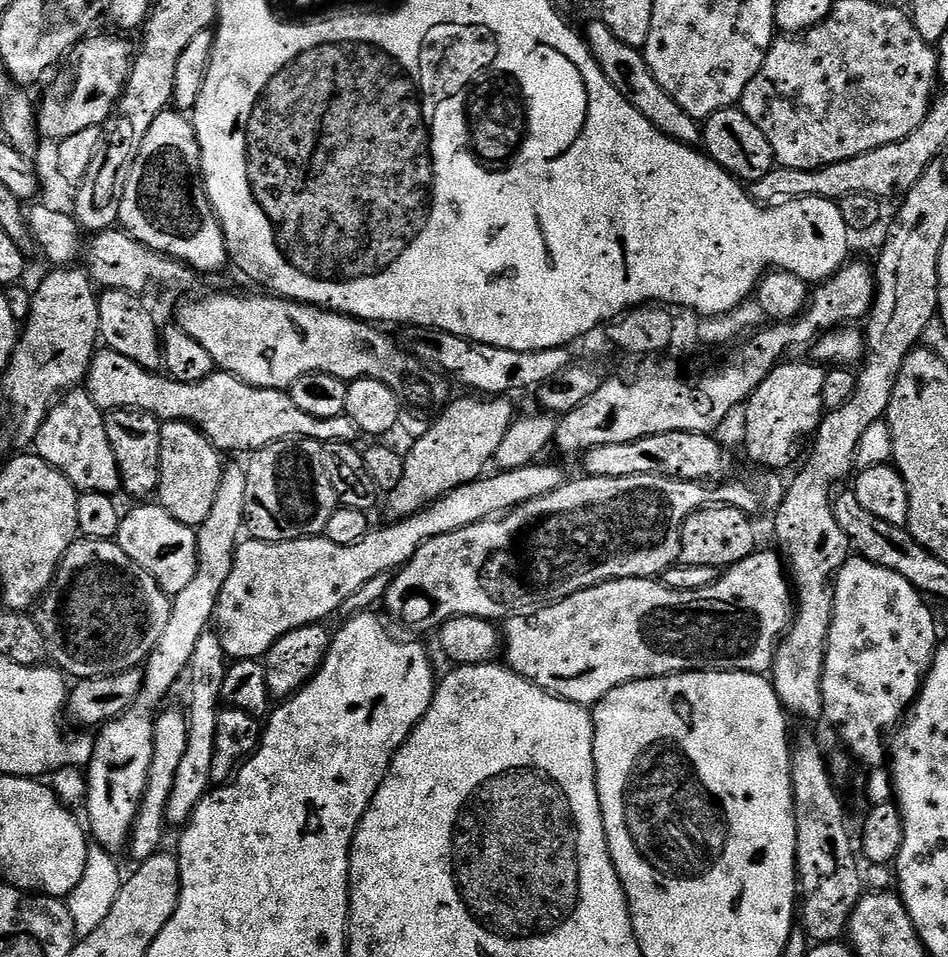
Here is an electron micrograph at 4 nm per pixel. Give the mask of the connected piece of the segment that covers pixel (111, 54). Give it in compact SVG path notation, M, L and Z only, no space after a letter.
M112 36L92 39L81 40L74 49L76 65L72 68L72 88L56 80L52 89L45 94L44 101L39 101L38 123L45 141L59 142L82 130L100 128L124 93L124 83L128 80L130 61L134 56L134 44L128 40L115 40Z

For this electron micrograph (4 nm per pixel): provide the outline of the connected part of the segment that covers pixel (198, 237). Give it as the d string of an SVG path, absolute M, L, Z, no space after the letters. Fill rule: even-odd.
M165 110L158 114L158 118L154 118L154 126L150 126L142 142L142 150L130 169L130 178L120 203L119 223L123 231L130 233L138 242L179 260L197 273L216 272L223 264L229 263L224 227L216 217L212 203L208 201L208 193L204 190L204 175L200 172L200 143L193 121L185 113Z

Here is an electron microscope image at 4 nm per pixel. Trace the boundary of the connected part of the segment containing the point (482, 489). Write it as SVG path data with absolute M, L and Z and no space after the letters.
M544 463L518 467L514 471L502 470L495 473L496 476L490 474L479 480L472 480L469 484L456 487L424 510L406 519L389 523L382 530L369 531L358 543L334 543L325 536L296 539L286 543L266 543L264 540L251 538L241 541L236 548L230 577L220 591L214 617L214 631L221 640L226 656L233 661L263 657L264 653L270 650L270 646L274 646L274 642L282 638L282 634L290 634L290 630L298 630L307 624L327 621L326 618L331 612L339 613L346 598L352 597L371 578L403 567L430 538L464 529L474 522L508 512L522 502L552 493L566 482L566 475L564 476L560 467Z

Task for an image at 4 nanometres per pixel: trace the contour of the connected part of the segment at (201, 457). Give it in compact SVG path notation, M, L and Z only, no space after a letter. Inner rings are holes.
M165 420L160 425L160 486L158 503L178 522L188 528L199 528L218 498L218 486L226 467L222 453L194 427L181 420Z

